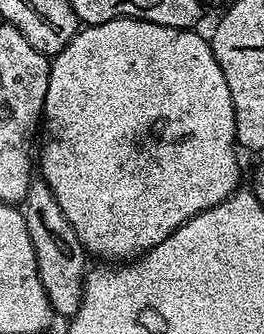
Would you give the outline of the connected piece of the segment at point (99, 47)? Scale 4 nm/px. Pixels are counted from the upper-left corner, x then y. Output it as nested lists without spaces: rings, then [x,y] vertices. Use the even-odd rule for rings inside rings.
[[[113,19],[104,25],[89,25],[79,29],[72,41],[68,41],[68,45],[64,45],[64,49],[59,55],[50,59],[50,76],[48,77],[48,93],[44,101],[44,135],[46,131],[46,140],[42,143],[42,171],[41,178],[46,180],[48,186],[52,189],[52,193],[56,197],[56,202],[60,205],[60,209],[64,209],[64,217],[68,217],[68,225],[72,225],[72,229],[76,229],[76,237],[82,242],[83,247],[91,256],[99,255],[102,261],[130,261],[135,257],[151,251],[156,245],[160,245],[160,241],[164,241],[176,229],[180,229],[180,225],[184,225],[192,217],[196,217],[202,211],[212,209],[224,201],[235,191],[239,190],[238,183],[238,159],[234,156],[234,147],[236,148],[236,136],[234,133],[234,106],[232,105],[232,93],[228,93],[228,81],[224,81],[224,73],[220,73],[220,65],[216,61],[216,57],[210,48],[209,38],[204,34],[197,35],[199,32],[194,29],[172,29],[168,25],[152,25],[152,21],[144,21],[143,19]]]

